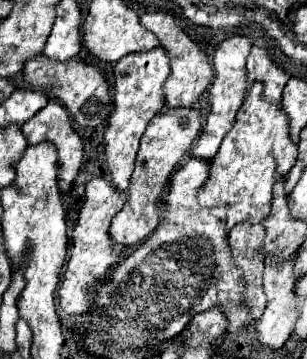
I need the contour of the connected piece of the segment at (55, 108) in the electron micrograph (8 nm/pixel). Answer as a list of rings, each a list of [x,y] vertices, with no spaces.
[[[50,100],[32,120],[28,120],[24,126],[22,126],[22,134],[26,136],[26,142],[28,146],[32,144],[42,144],[42,142],[50,142],[56,146],[56,152],[58,152],[58,166],[60,166],[60,172],[58,172],[58,188],[60,188],[60,196],[66,196],[70,192],[70,186],[80,170],[80,164],[82,164],[82,154],[84,154],[84,144],[82,144],[82,138],[72,130],[72,118],[68,116],[68,112],[62,108],[60,102],[56,100]]]

